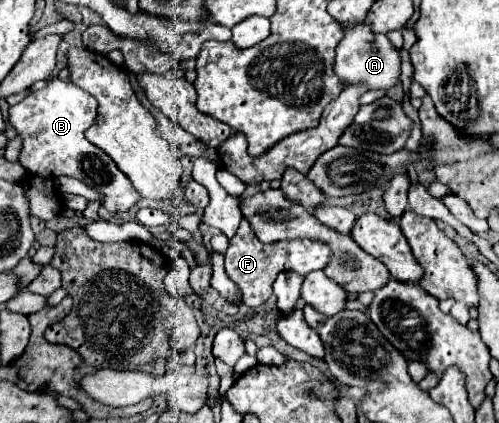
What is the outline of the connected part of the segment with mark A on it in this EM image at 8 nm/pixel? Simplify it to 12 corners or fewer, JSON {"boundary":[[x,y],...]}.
{"boundary":[[367,20],[343,28],[333,68],[345,86],[391,90],[401,56]]}

